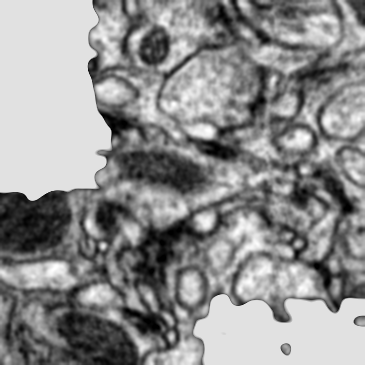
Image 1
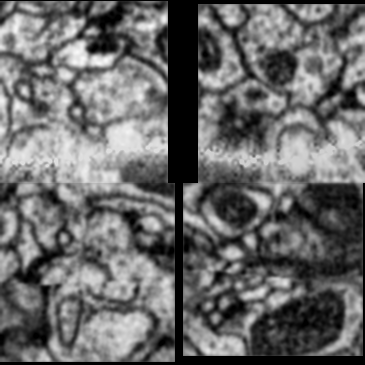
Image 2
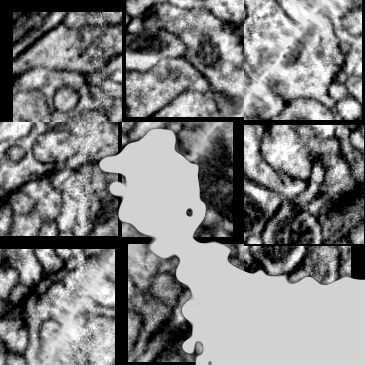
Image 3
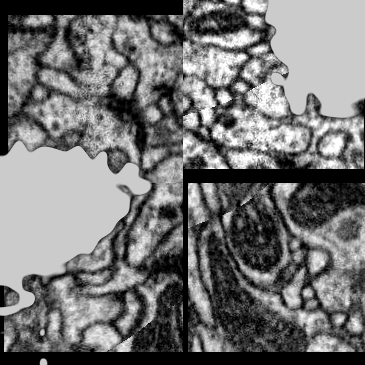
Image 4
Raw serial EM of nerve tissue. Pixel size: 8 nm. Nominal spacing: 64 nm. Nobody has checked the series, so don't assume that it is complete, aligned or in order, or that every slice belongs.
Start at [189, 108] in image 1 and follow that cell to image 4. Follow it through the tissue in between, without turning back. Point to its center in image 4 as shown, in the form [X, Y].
[219, 68]

